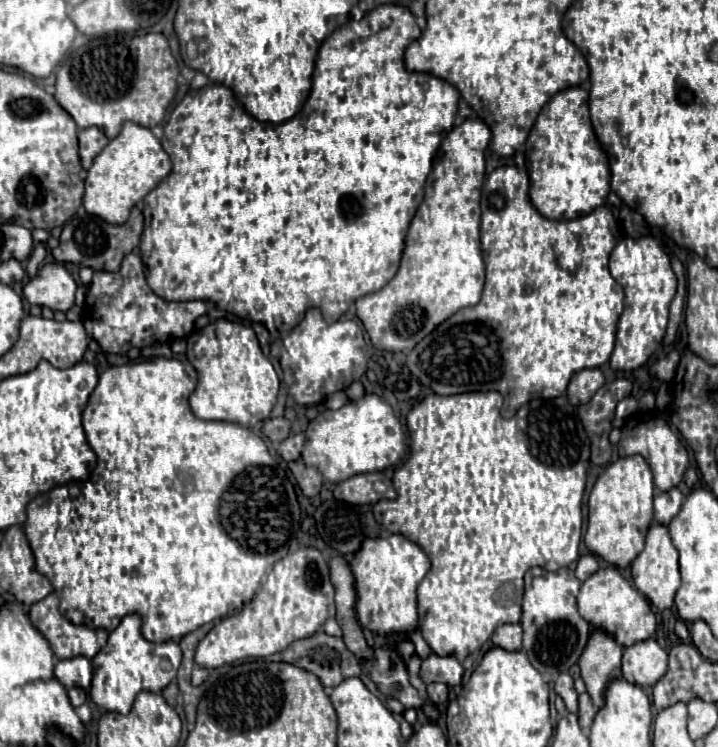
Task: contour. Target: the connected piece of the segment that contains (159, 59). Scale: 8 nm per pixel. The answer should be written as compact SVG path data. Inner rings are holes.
M162 33L136 37L104 35L90 39L90 43L66 57L56 77L54 97L80 129L98 127L108 139L114 139L124 121L134 121L150 129L160 125L176 95L176 79L178 63Z

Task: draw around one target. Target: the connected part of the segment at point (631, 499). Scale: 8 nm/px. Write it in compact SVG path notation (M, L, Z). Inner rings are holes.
M622 457L610 463L596 479L588 499L588 529L584 535L588 551L618 569L630 565L644 549L644 539L652 525L652 499L654 481L642 457Z

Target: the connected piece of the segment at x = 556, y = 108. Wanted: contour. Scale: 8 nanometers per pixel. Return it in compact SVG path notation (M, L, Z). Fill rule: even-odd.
M570 87L556 93L538 115L534 129L526 141L526 157L528 157L528 175L530 175L530 201L532 205L548 219L574 219L586 213L592 213L606 201L610 193L610 165L608 155L602 149L588 111L588 91L582 87Z

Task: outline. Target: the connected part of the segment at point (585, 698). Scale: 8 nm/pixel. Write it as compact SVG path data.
M582 693L582 695L578 697L578 723L580 723L580 727L582 727L584 731L590 729L590 725L592 725L592 721L594 721L594 715L596 715L596 713L598 713L598 707L594 707L590 695L588 695L588 693Z

